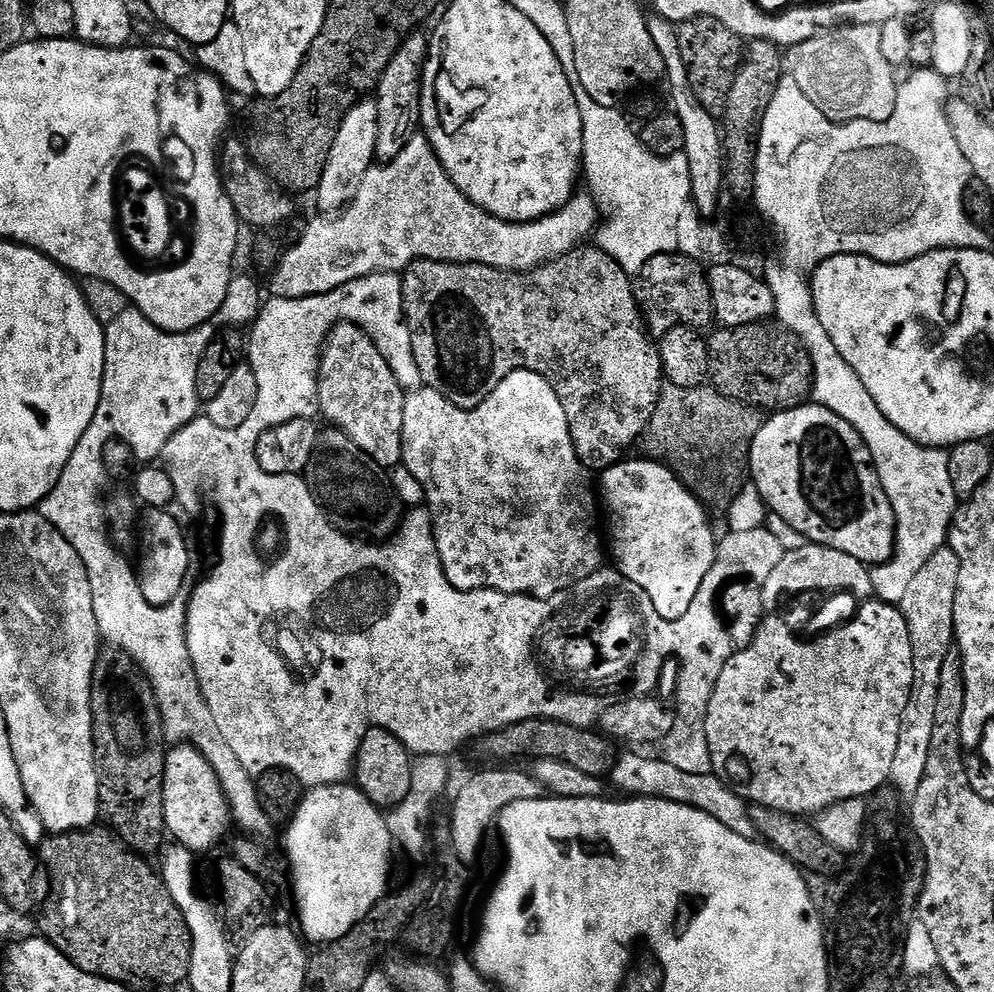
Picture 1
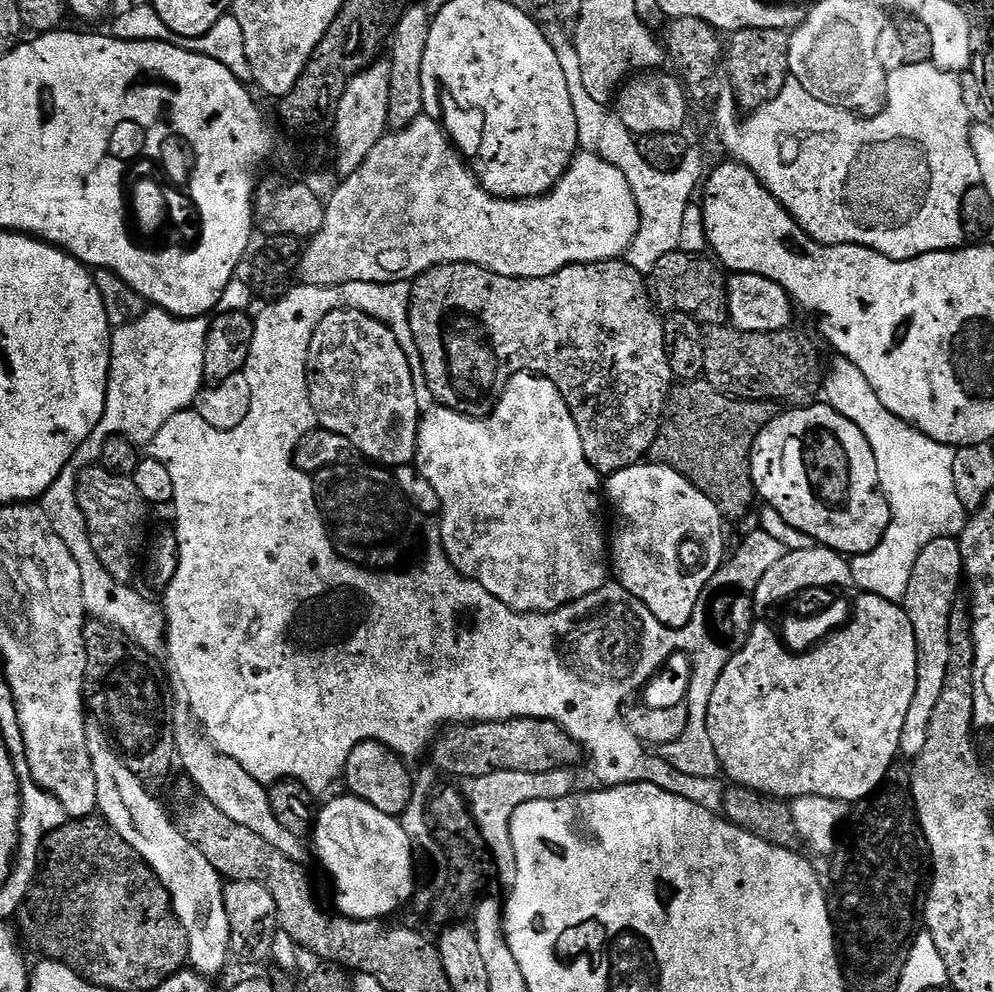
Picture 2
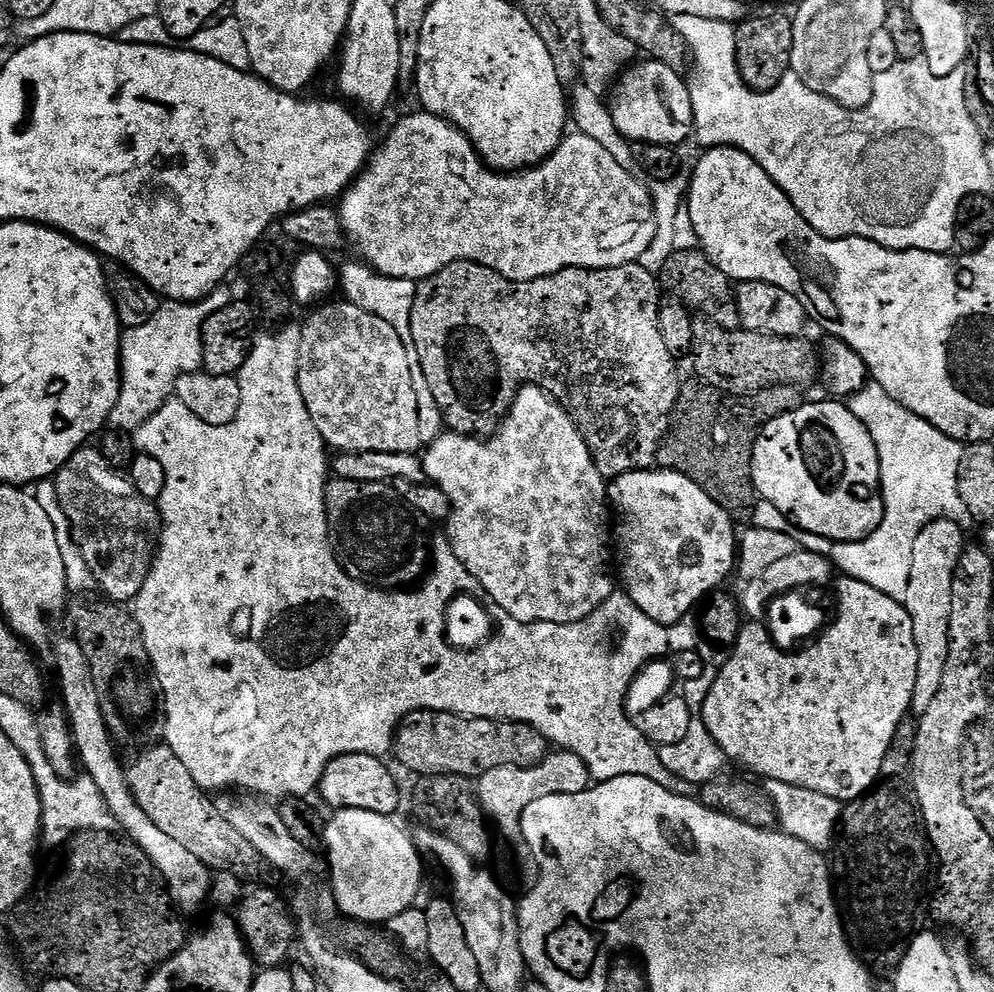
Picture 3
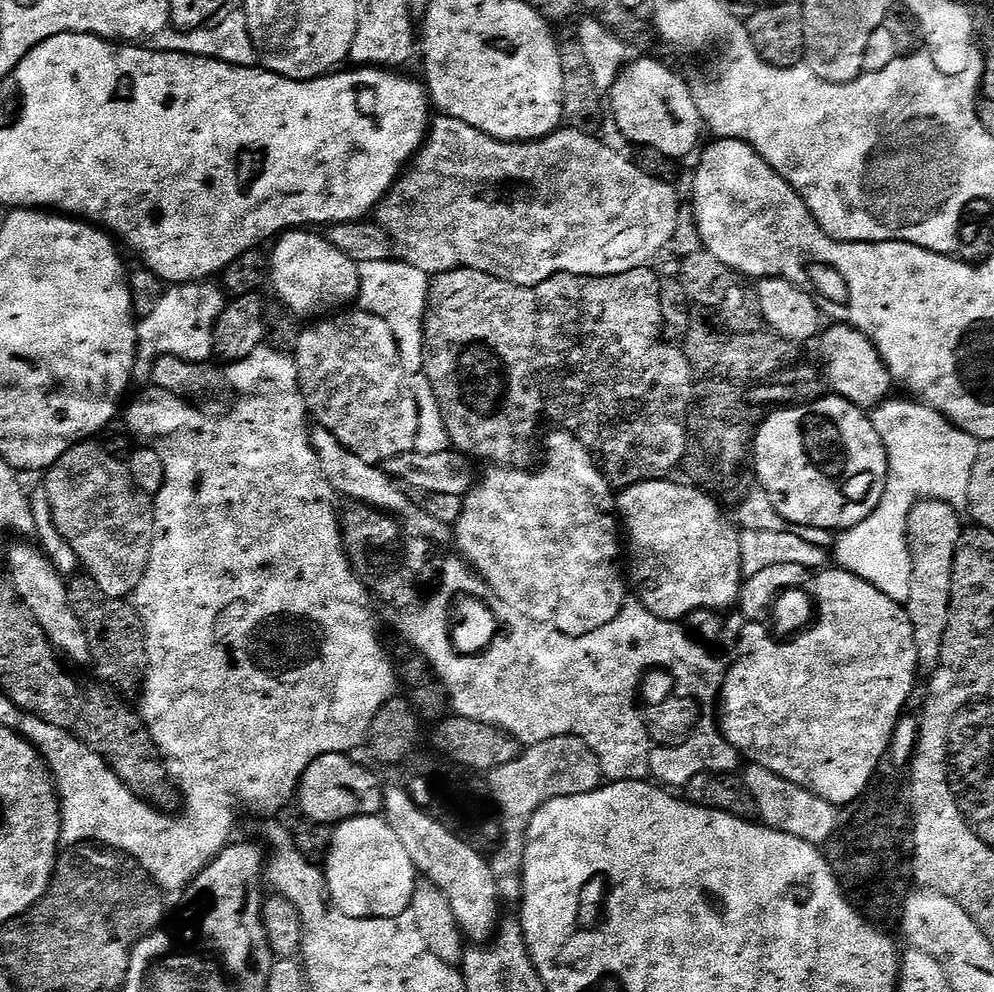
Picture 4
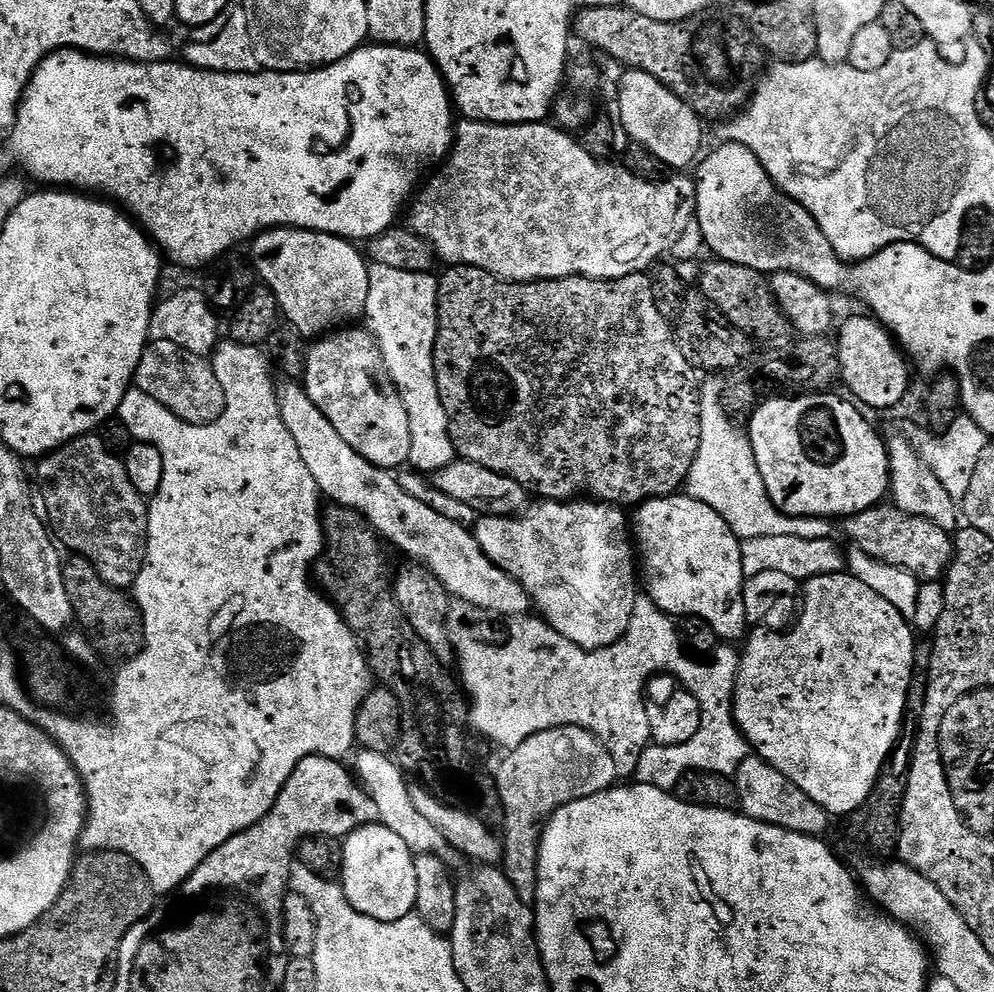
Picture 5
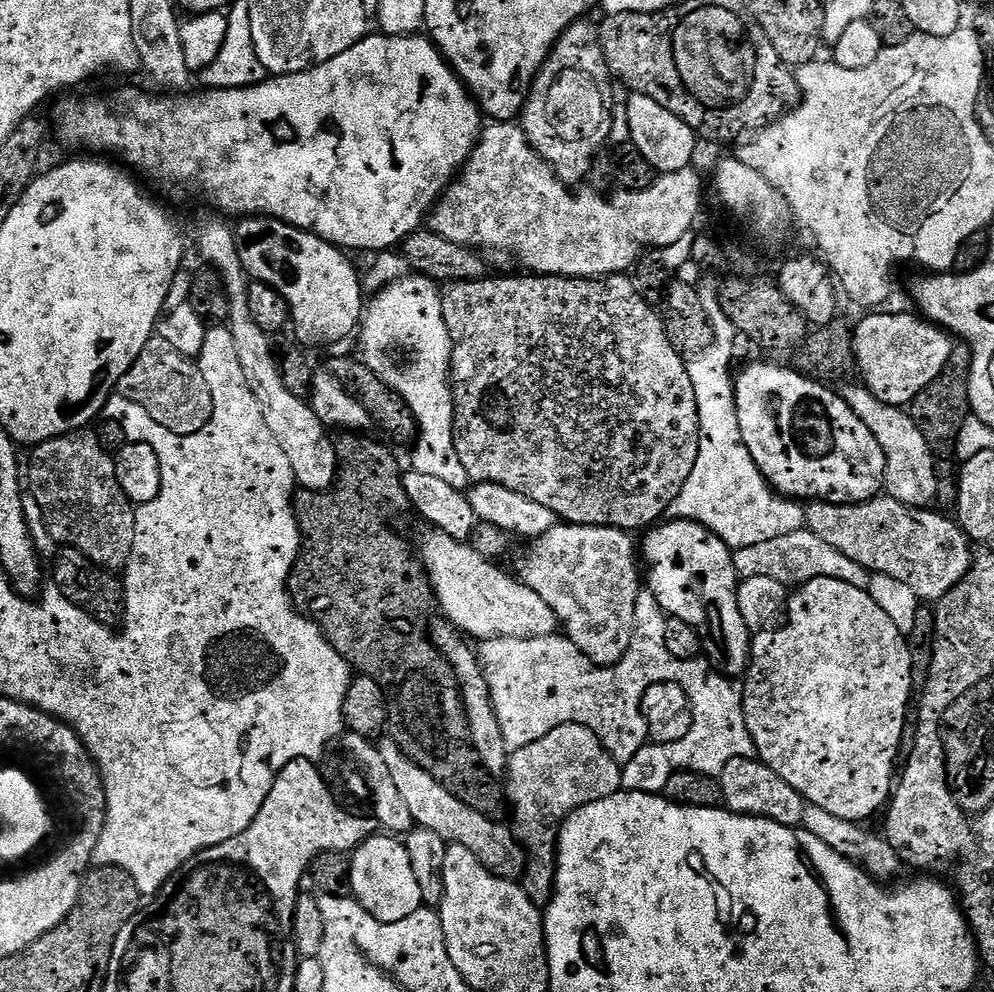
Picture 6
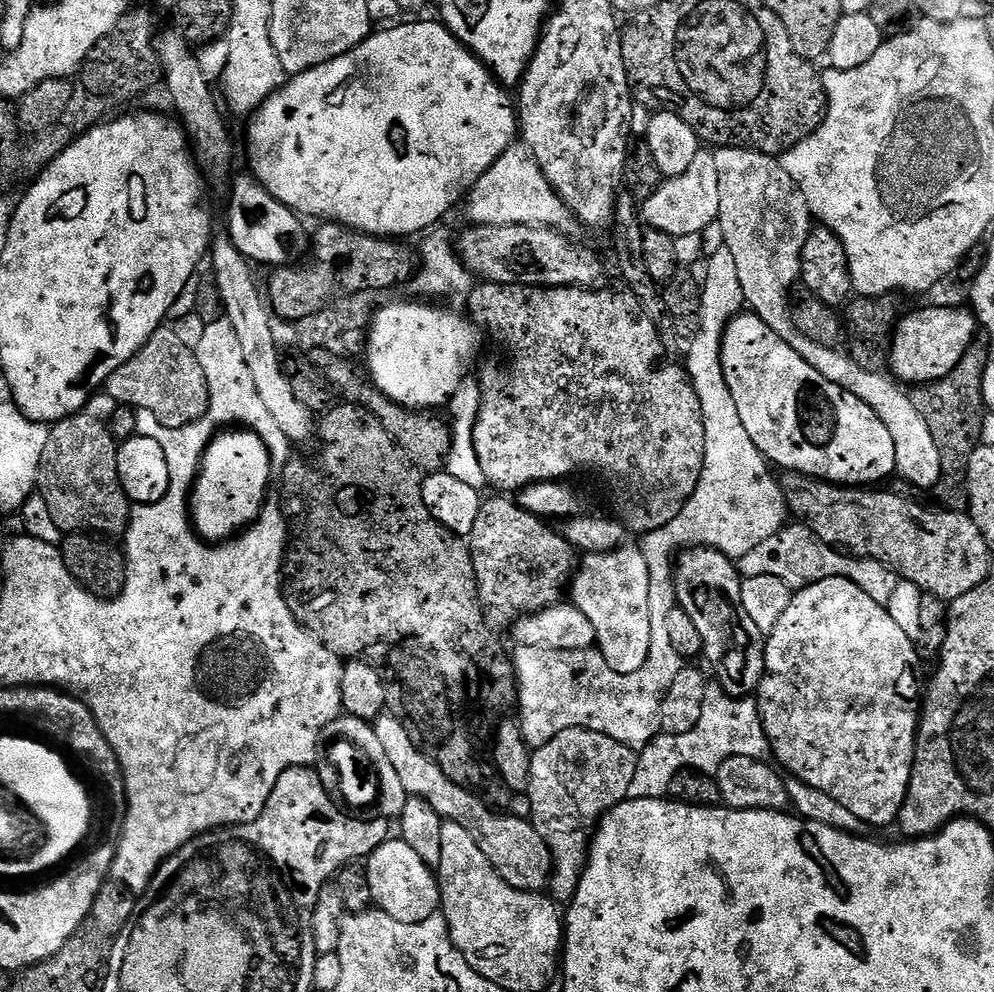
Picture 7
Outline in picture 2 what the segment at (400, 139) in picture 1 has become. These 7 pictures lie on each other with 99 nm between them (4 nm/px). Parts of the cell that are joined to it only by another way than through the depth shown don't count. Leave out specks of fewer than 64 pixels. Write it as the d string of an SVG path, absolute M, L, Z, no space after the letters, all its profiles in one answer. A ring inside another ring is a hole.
M412 4L396 20L396 29L391 29L392 53L386 56L390 66L390 112L389 129L410 126L419 116L425 115L422 98L422 58L426 58L426 42L430 38L433 13L424 4Z

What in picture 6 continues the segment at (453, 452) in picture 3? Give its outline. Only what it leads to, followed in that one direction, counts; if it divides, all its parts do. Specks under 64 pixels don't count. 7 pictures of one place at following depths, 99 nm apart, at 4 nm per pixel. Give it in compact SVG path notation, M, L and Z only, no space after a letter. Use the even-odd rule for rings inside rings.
M558 522L531 541L532 549L524 560L524 583L554 610L563 631L574 642L574 646L578 646L578 650L601 666L619 662L628 652L634 634L636 603L642 587L642 564L638 559L637 541L635 544L632 540L635 539L622 528Z

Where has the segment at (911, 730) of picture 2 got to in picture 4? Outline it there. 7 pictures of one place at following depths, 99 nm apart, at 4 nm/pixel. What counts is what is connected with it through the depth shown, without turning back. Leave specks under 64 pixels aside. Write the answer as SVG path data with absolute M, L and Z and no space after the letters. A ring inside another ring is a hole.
M922 500L908 519L908 538L912 547L912 577L910 598L906 605L908 617L914 626L916 658L921 669L938 666L942 642L948 625L948 611L952 597L954 554L960 544L961 513L941 500Z

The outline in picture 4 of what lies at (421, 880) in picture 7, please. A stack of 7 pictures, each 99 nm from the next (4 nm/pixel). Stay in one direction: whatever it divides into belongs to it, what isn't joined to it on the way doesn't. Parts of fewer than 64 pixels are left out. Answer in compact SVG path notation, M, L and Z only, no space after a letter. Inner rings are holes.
M359 816L335 825L326 861L332 906L350 918L394 918L409 911L418 873L398 834L380 816Z

